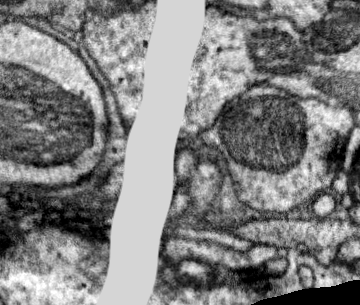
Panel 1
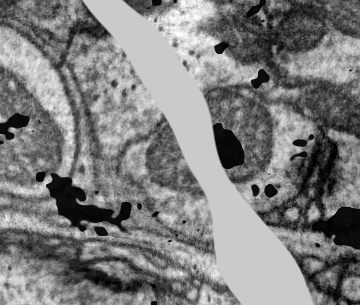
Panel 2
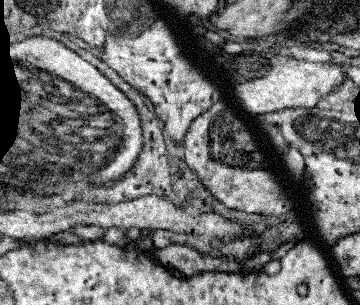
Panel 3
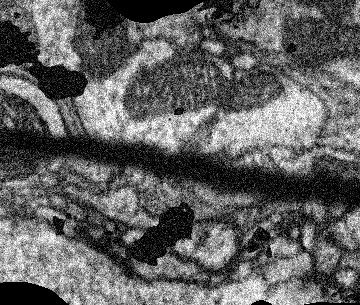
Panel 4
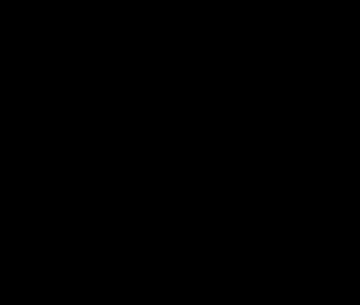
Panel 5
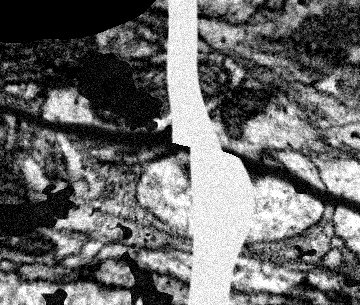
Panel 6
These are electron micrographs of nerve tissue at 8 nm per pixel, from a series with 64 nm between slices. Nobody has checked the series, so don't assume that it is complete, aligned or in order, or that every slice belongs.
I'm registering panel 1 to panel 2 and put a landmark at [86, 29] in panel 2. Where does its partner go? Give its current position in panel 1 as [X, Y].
[97, 18]

